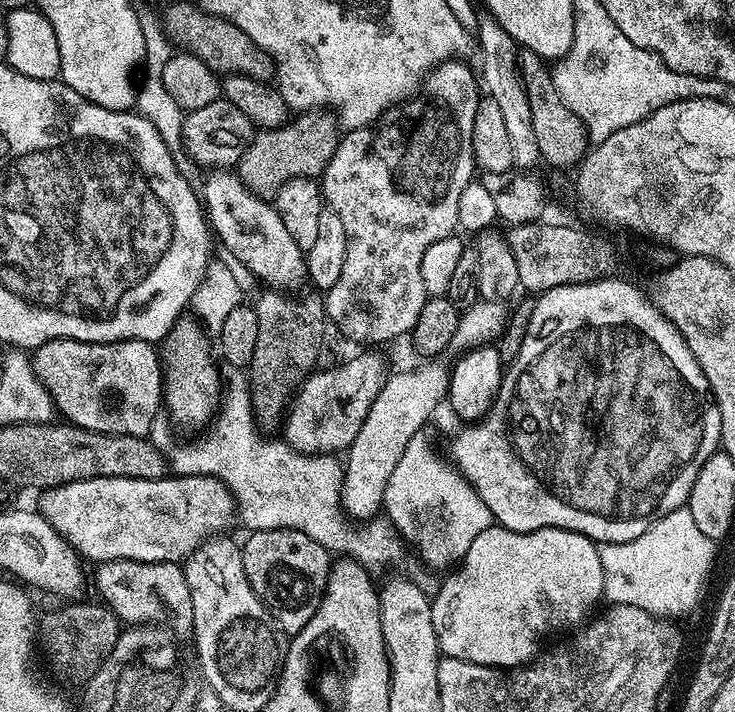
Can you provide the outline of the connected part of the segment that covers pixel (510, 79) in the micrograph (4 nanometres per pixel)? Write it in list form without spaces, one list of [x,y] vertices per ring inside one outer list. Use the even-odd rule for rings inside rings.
[[[484,18],[479,21],[480,34],[476,36],[480,55],[482,54],[482,70],[480,80],[487,97],[498,103],[504,117],[505,127],[509,133],[509,143],[513,147],[514,166],[520,170],[532,168],[541,161],[535,137],[528,96],[522,84],[518,67],[518,45],[515,40],[498,26],[496,20]]]

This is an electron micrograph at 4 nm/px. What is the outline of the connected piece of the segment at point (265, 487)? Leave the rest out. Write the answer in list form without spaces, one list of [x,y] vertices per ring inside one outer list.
[[[240,374],[227,377],[226,384],[232,387],[232,400],[225,399],[218,415],[211,421],[209,432],[196,436],[193,440],[180,440],[176,437],[177,429],[167,415],[161,414],[154,418],[152,429],[147,439],[152,441],[159,452],[167,457],[169,467],[178,476],[217,476],[226,487],[232,491],[232,497],[238,505],[238,516],[244,519],[244,524],[252,532],[274,530],[275,528],[289,528],[304,532],[314,542],[321,544],[330,554],[347,554],[353,560],[359,560],[365,566],[372,564],[388,564],[400,556],[402,537],[391,523],[384,518],[375,518],[367,521],[363,526],[347,528],[345,515],[340,504],[340,486],[344,480],[344,468],[335,455],[327,456],[301,456],[285,446],[281,439],[264,440],[259,432],[257,421],[250,403],[250,392],[246,387],[246,380]]]

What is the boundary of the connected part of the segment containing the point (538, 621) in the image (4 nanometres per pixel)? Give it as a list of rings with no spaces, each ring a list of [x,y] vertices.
[[[493,526],[482,530],[458,567],[445,576],[448,577],[444,585],[431,597],[434,630],[441,653],[487,668],[511,670],[533,663],[541,655],[540,643],[547,636],[575,624],[583,625],[593,615],[592,607],[604,596],[602,558],[597,541],[565,528],[511,532]]]

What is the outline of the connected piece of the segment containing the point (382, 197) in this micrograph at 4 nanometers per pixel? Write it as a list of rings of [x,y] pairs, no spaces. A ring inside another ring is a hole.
[[[460,58],[445,60],[443,64],[428,73],[422,90],[417,91],[411,98],[399,103],[395,108],[388,109],[375,124],[366,128],[353,128],[345,131],[340,137],[340,145],[330,160],[322,177],[322,196],[327,207],[332,208],[342,218],[342,227],[346,230],[346,262],[342,262],[342,274],[338,274],[338,282],[327,289],[323,297],[324,310],[333,329],[337,328],[348,340],[353,340],[360,346],[387,345],[400,336],[411,333],[414,322],[418,322],[418,314],[422,314],[422,306],[430,299],[426,286],[422,286],[422,254],[434,246],[434,242],[442,242],[442,238],[453,235],[460,221],[460,203],[463,191],[474,180],[477,171],[476,155],[472,139],[474,138],[474,120],[478,114],[478,106],[482,99],[482,88],[478,83],[477,73]]]

